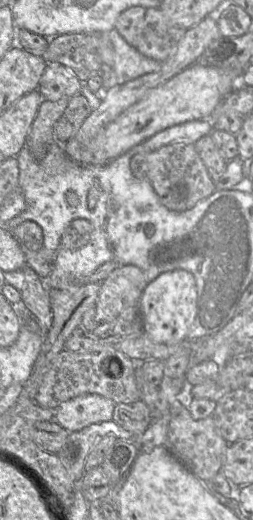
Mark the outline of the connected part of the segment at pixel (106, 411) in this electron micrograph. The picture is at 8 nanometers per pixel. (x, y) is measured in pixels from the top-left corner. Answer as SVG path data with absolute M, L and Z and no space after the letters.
M85 394L63 402L54 410L55 421L68 432L112 420L116 403L98 394Z

